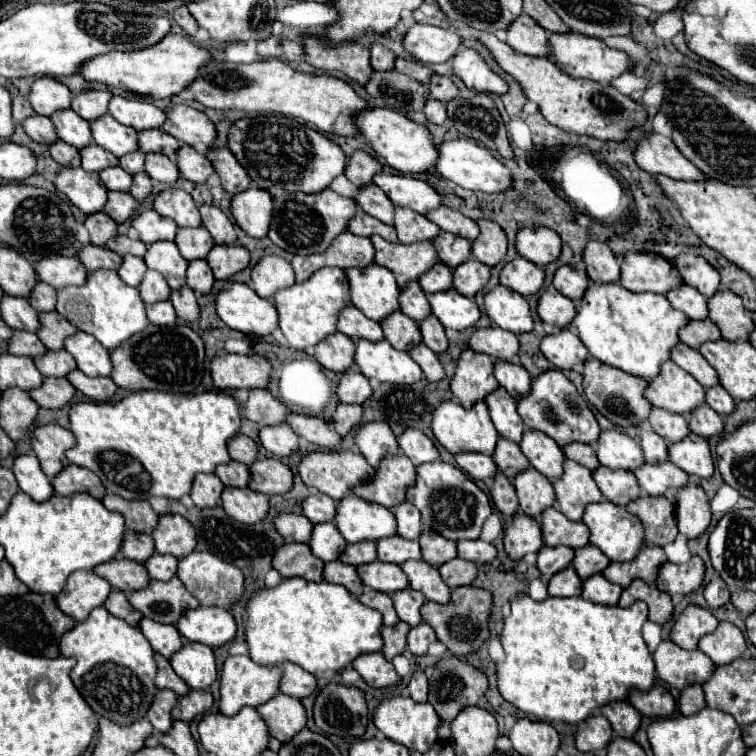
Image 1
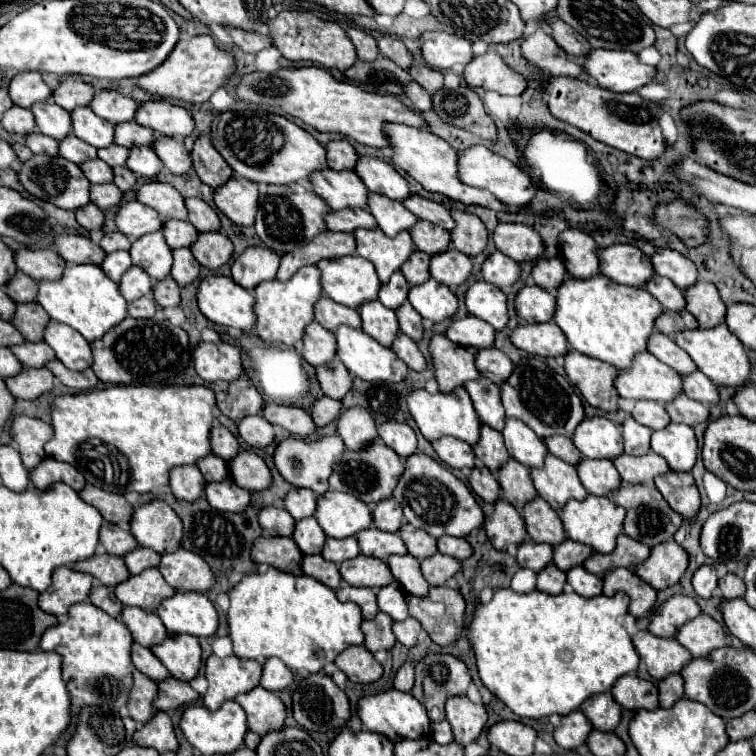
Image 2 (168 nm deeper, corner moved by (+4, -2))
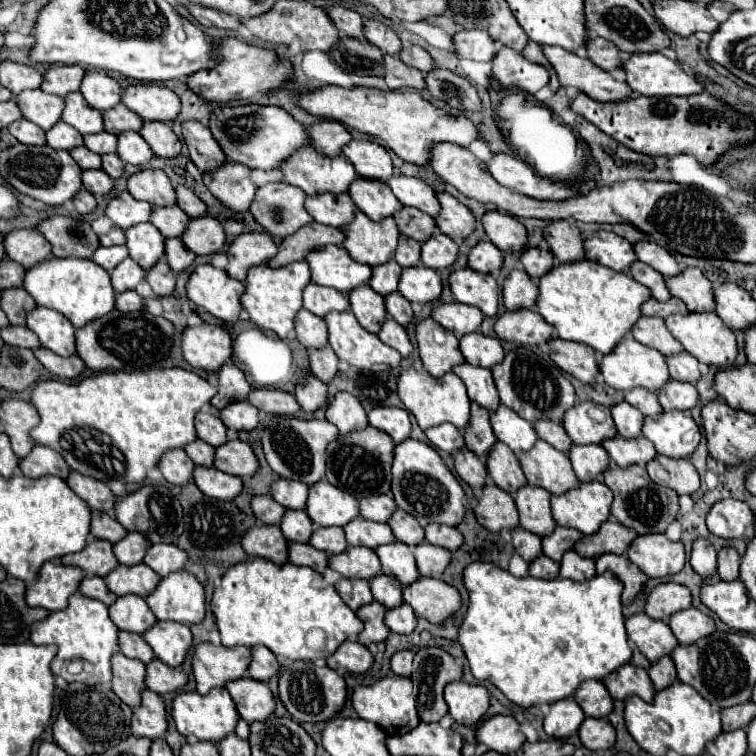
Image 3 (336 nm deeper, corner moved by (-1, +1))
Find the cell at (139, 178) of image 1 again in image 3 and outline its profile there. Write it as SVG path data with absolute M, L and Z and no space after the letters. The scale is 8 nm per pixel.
M105 154L105 156L101 156L101 160L103 160L103 170L113 178L113 180L117 180L121 174L123 174L123 162L121 162L121 158L117 156L117 154Z

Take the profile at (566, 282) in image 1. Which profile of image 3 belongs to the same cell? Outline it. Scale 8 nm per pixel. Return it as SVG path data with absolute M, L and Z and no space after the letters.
M537 246L537 248L523 250L523 254L521 254L519 260L521 260L525 272L531 276L533 282L537 282L541 274L549 272L553 268L553 262L555 262L553 254L545 246Z

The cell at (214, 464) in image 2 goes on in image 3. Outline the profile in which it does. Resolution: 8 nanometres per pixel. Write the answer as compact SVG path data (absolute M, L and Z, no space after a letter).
M197 438L197 440L193 440L193 444L185 446L183 450L187 452L187 456L189 456L195 464L199 464L199 466L213 466L215 448L209 446L209 444L205 444L203 440Z

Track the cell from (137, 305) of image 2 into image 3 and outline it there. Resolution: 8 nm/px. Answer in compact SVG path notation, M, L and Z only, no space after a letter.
M135 290L115 294L115 310L119 310L119 312L137 312L141 308L143 308L143 298Z

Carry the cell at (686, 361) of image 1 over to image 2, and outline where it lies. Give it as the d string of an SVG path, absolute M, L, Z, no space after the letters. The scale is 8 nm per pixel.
M658 331L652 333L652 337L648 339L648 351L652 355L656 355L660 361L664 361L666 365L670 365L672 369L676 369L680 375L690 375L690 373L698 371L696 363L692 363L692 359L688 359L688 353L684 349L680 349L676 345L676 341L664 333L658 333Z

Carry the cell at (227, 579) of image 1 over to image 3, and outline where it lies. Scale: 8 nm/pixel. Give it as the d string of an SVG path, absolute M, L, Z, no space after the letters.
M153 544L145 554L143 562L163 578L169 572L183 568L183 564L187 562L187 552L173 544Z

